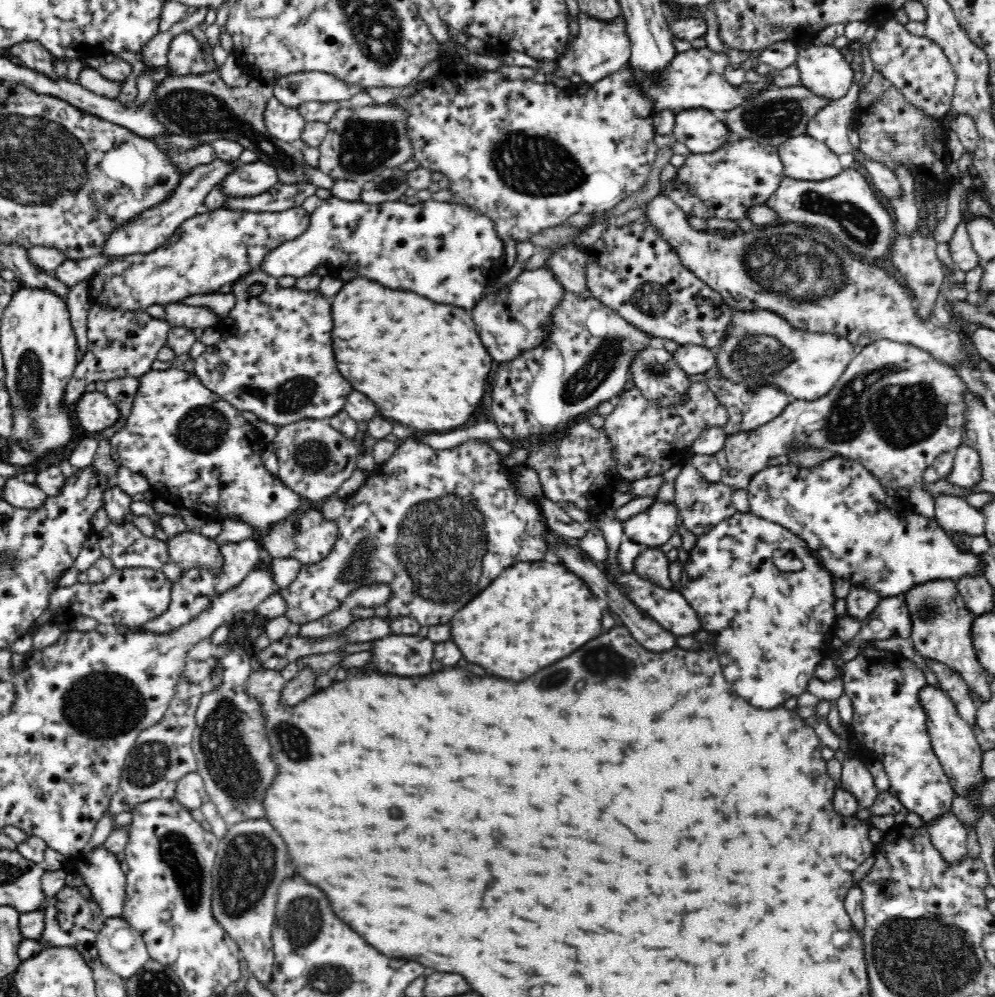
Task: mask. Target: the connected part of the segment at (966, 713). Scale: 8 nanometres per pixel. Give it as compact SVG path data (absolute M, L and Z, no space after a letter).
M926 658L925 662L935 672L939 688L952 699L959 715L974 728L976 726L976 712L978 712L979 704L974 703L966 681L957 672L954 672L949 666L941 662Z

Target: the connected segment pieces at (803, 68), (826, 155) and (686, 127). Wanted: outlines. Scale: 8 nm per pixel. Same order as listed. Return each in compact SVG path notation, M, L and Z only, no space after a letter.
M808 45L798 47L798 69L802 86L810 89L815 95L829 100L838 100L846 96L846 92L855 84L852 80L857 78L858 71L846 61L844 54L834 46Z
M806 134L792 136L776 148L786 177L796 180L828 180L844 170L838 155L831 148Z
M703 108L676 114L673 135L694 154L716 152L732 136L718 113Z

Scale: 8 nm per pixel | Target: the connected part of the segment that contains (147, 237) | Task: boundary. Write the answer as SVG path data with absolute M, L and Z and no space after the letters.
M218 158L214 159L211 163L201 164L192 167L188 175L184 176L180 184L176 186L176 190L160 204L149 208L147 211L138 214L116 228L110 235L108 240L104 240L104 248L102 253L105 256L124 257L130 254L143 254L154 252L156 248L160 248L174 230L184 220L196 216L202 210L202 204L205 196L214 188L214 185L219 184L228 176L236 167L240 165L240 161L236 160L233 163L226 163Z

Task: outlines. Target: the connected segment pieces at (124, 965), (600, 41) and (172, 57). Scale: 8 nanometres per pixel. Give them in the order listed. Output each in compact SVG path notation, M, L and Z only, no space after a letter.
M123 917L104 918L98 932L97 950L107 969L124 979L134 977L151 960L140 933L131 928Z
M582 13L578 14L579 32L564 56L556 60L557 67L552 77L568 77L579 74L588 84L594 84L602 77L622 70L631 58L631 40L627 34L625 17L620 15L612 22L594 20Z
M190 31L172 38L167 60L168 73L172 76L218 72L220 68L216 66L213 54L204 54L202 44Z

